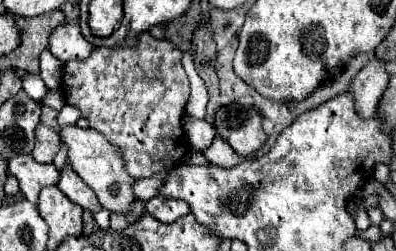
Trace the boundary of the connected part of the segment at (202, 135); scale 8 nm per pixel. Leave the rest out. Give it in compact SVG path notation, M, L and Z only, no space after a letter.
M187 114L183 116L183 130L185 130L185 134L187 134L189 144L191 144L195 150L199 150L199 152L203 152L205 148L209 148L209 144L211 144L213 138L215 138L215 128L213 128L209 122L189 118Z

